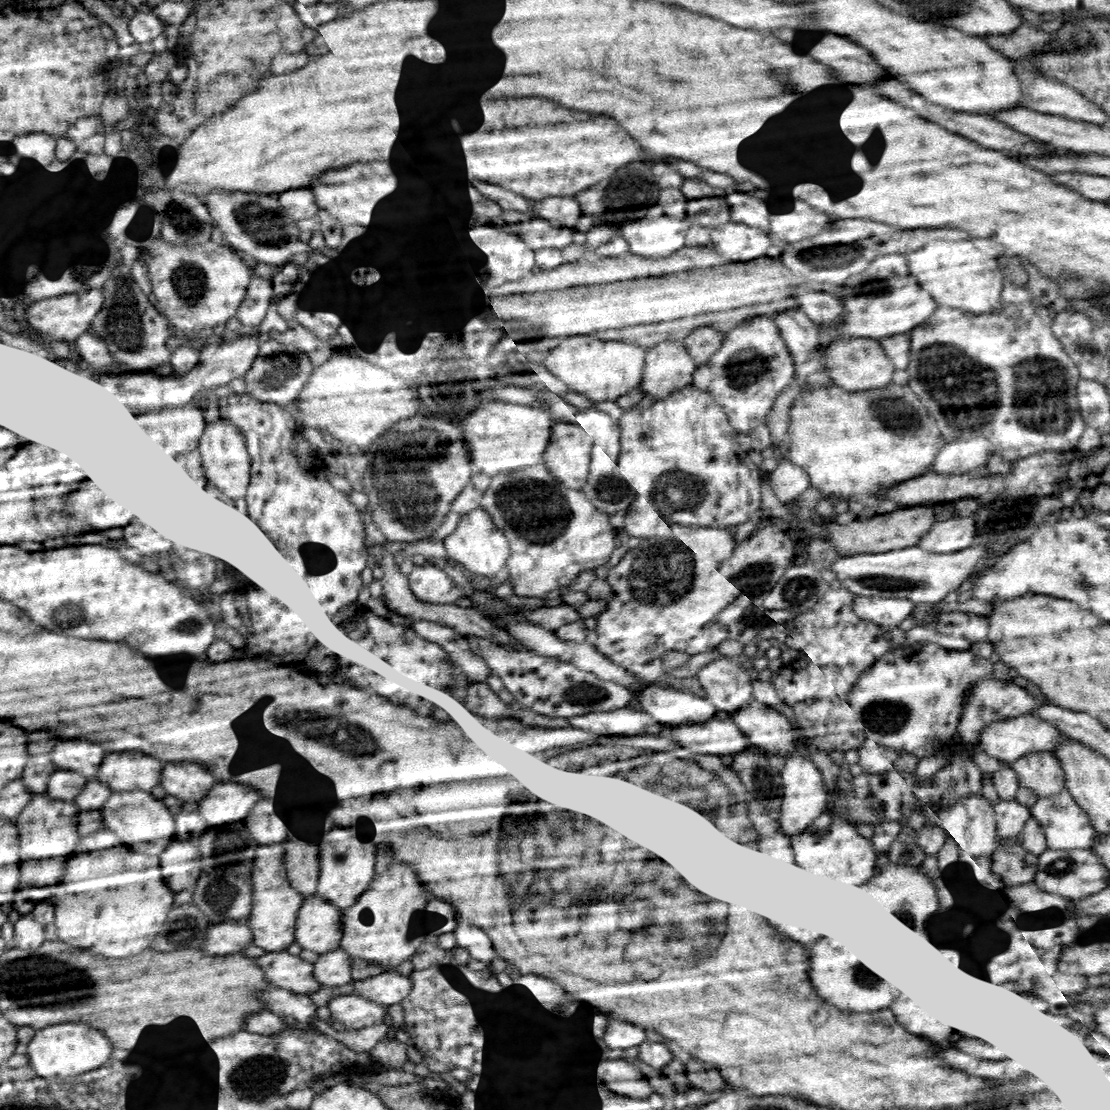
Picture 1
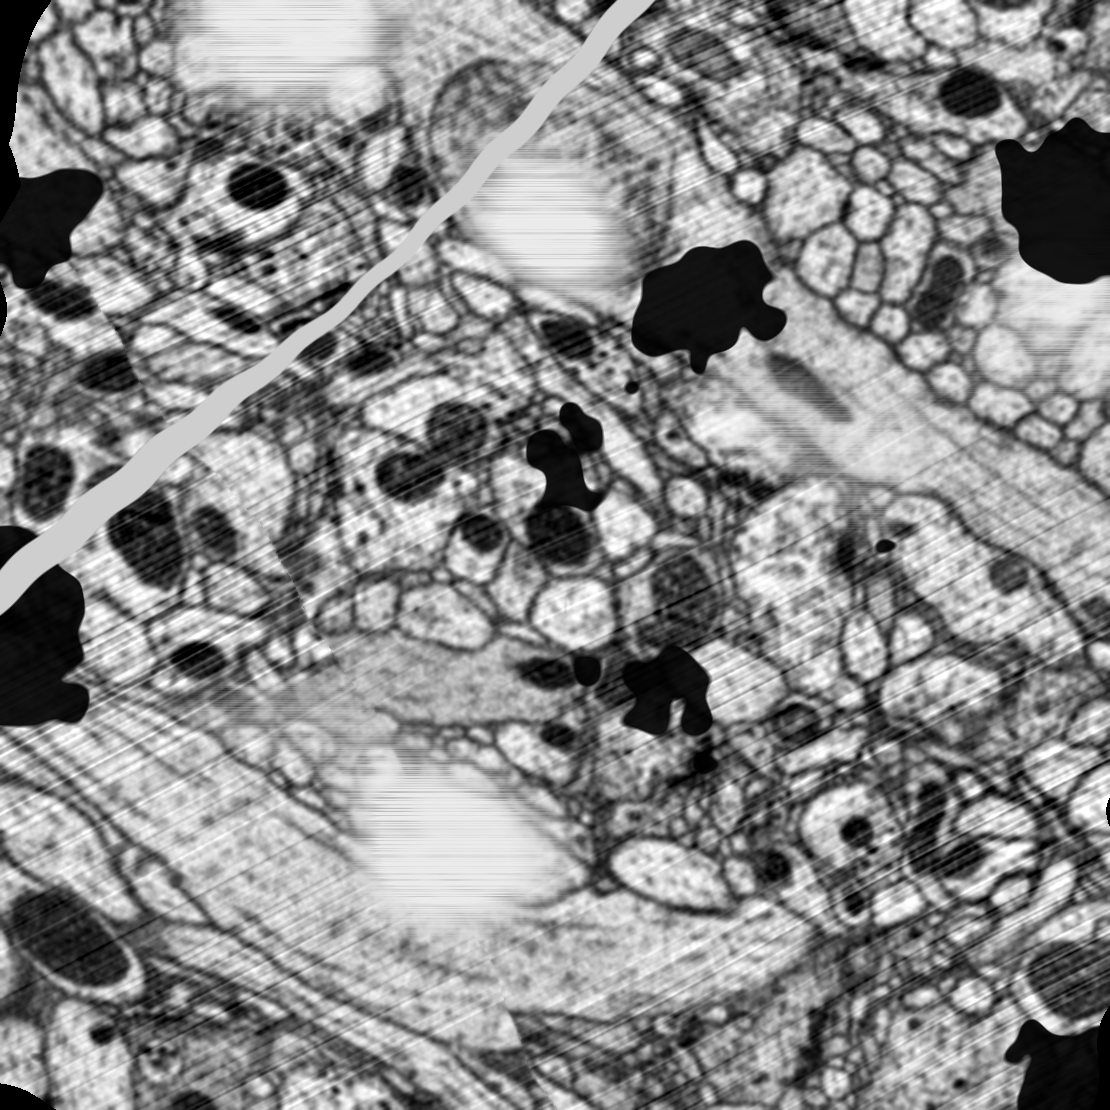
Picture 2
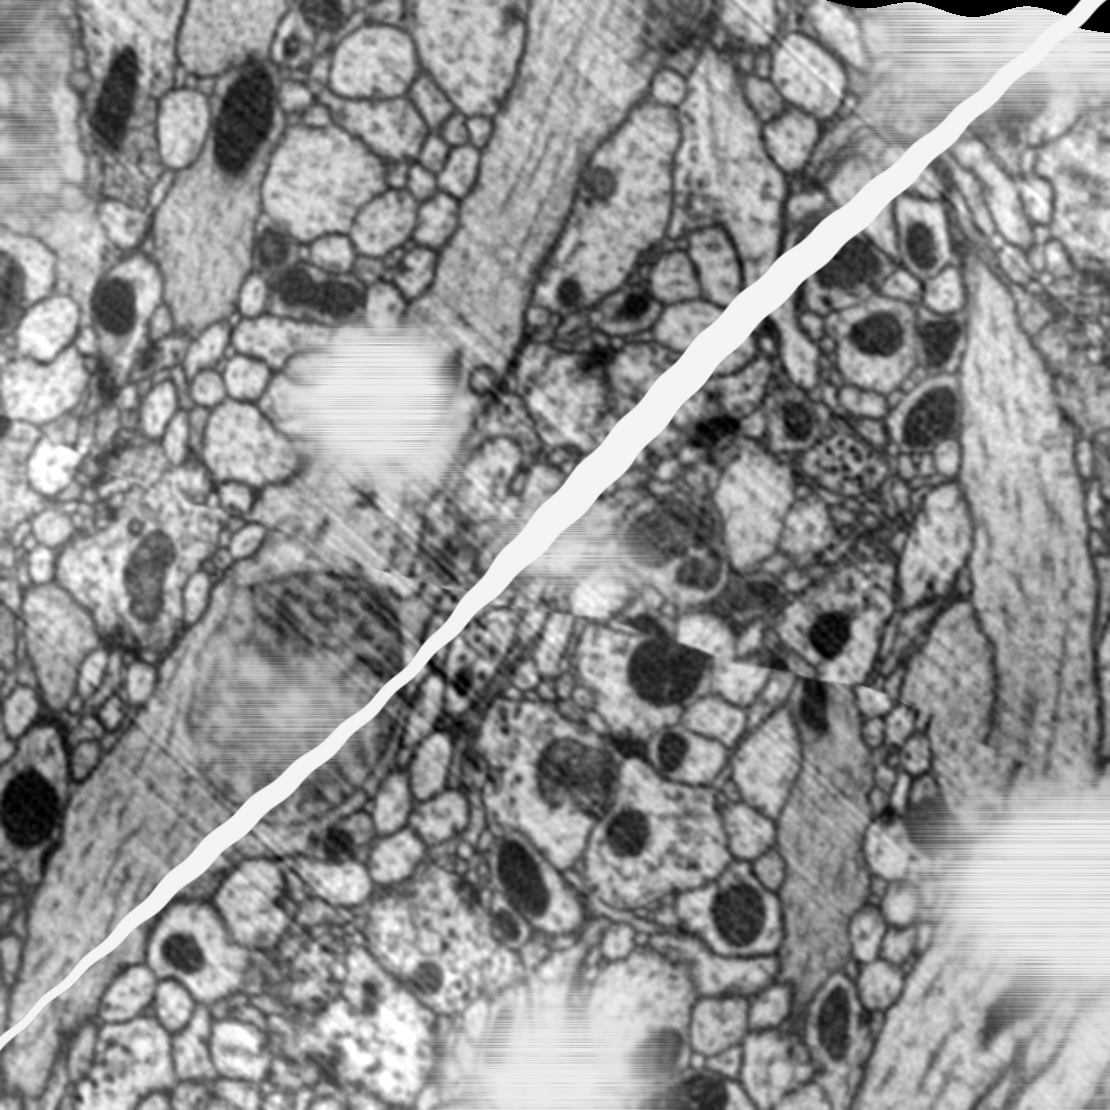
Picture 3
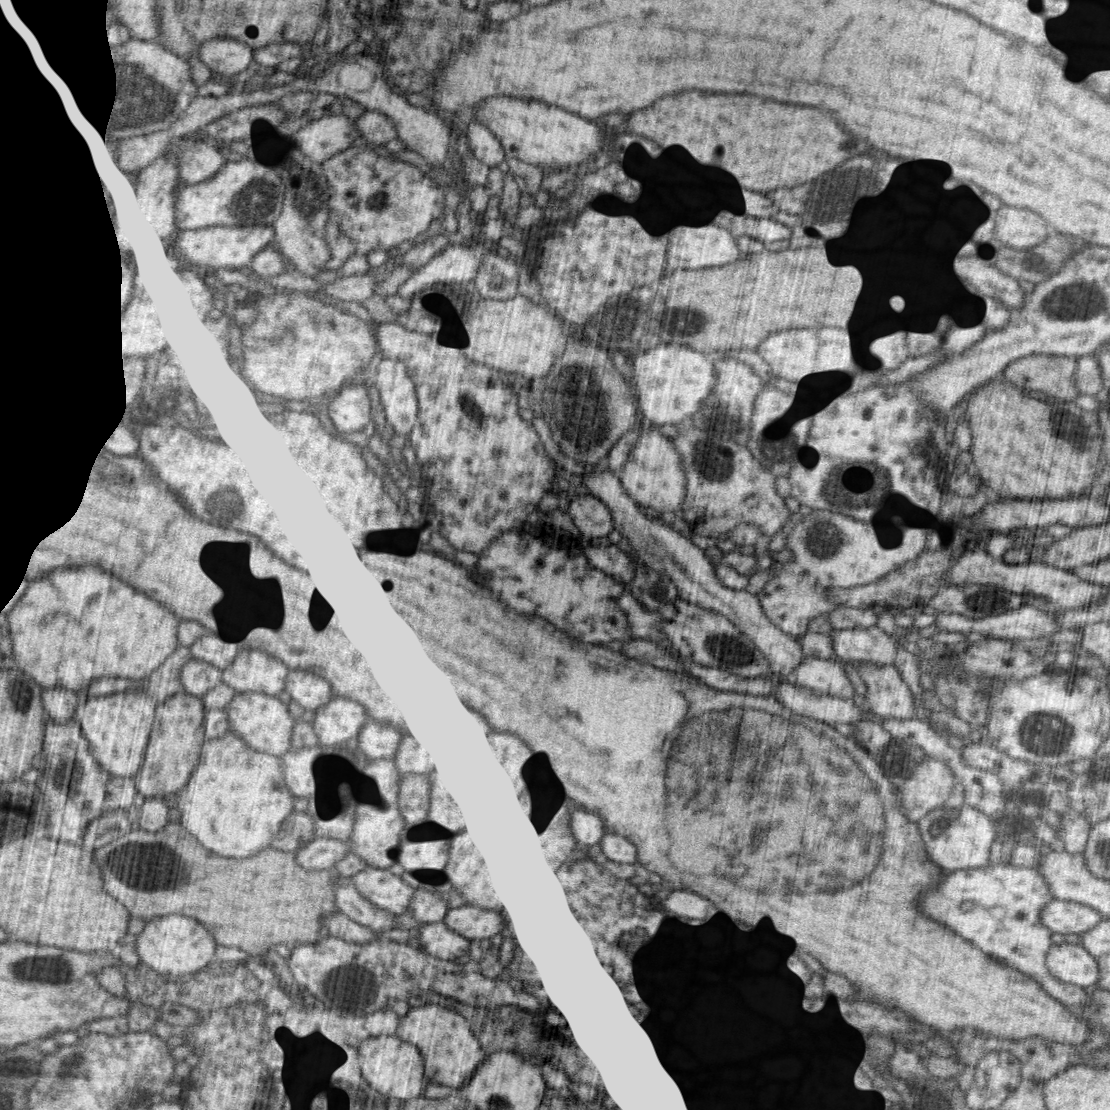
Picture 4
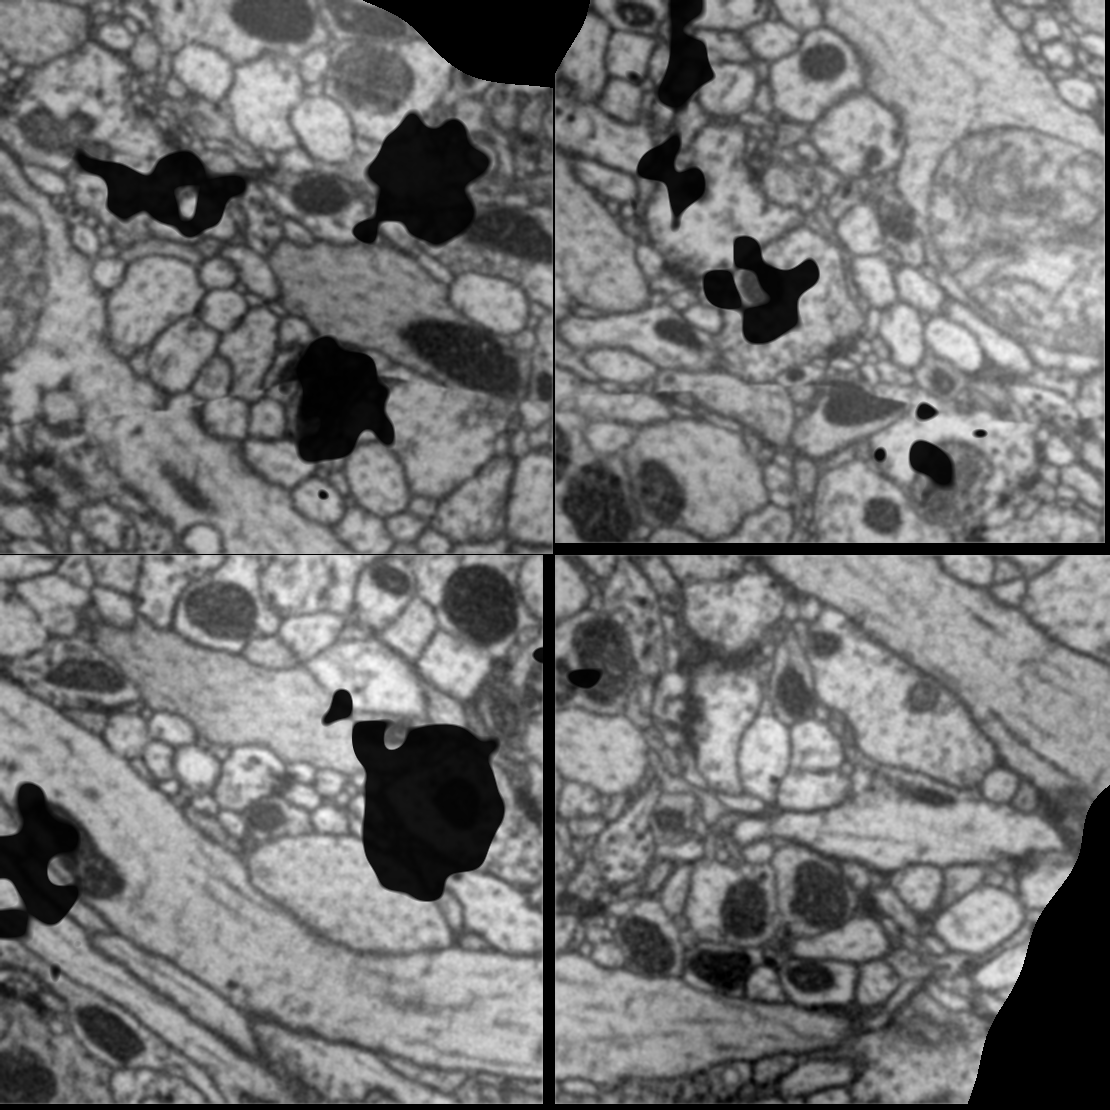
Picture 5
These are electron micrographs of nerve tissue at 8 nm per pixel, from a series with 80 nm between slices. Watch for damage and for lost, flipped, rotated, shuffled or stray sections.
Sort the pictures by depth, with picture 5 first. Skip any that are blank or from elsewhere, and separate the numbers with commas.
5, 3, 1, 2, 4

